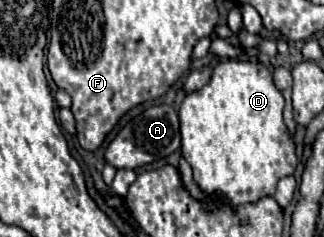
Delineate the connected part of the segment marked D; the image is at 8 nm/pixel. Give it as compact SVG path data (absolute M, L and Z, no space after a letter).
M226 60L218 62L212 70L210 82L196 92L186 94L178 116L182 136L182 156L194 170L194 180L204 194L218 194L232 206L256 202L262 196L272 196L280 178L294 174L298 158L292 136L282 120L284 98L272 82L270 70L256 62Z

